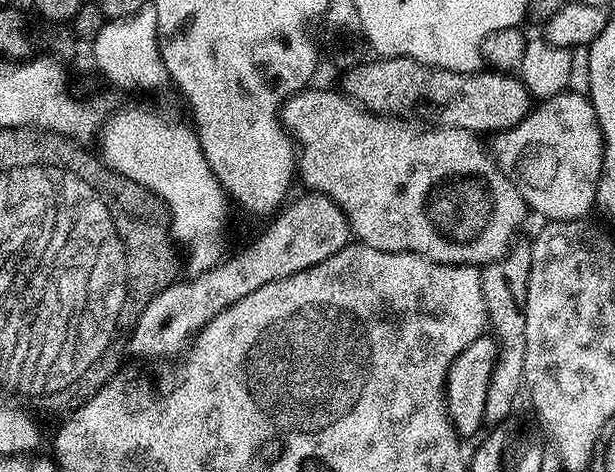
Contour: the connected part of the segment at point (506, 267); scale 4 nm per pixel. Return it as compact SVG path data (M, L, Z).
M525 240L516 241L511 249L498 258L496 262L488 262L486 266L482 267L479 272L479 279L481 280L481 296L485 300L485 312L487 313L487 325L490 333L493 335L495 343L499 346L499 355L497 356L497 364L493 364L493 376L489 376L489 392L485 392L485 416L484 423L487 424L503 424L503 421L511 414L511 409L515 406L515 401L518 400L519 394L521 398L521 391L524 389L523 377L525 376L525 300L529 292L529 272L531 271L531 242Z

